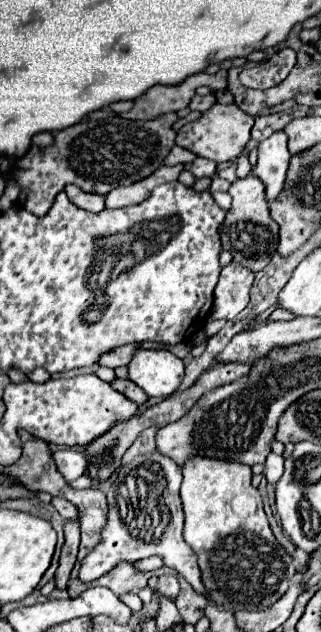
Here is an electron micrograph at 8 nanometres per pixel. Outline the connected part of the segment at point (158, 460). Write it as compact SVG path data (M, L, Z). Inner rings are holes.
M156 450L150 454L140 454L130 464L122 466L106 494L108 522L100 532L100 542L82 560L78 578L82 582L94 582L100 576L108 574L112 568L116 568L116 564L120 562L136 562L142 558L160 556L164 564L182 574L196 592L208 596L200 580L196 554L182 538L184 514L178 494L180 482L182 474L178 464Z

